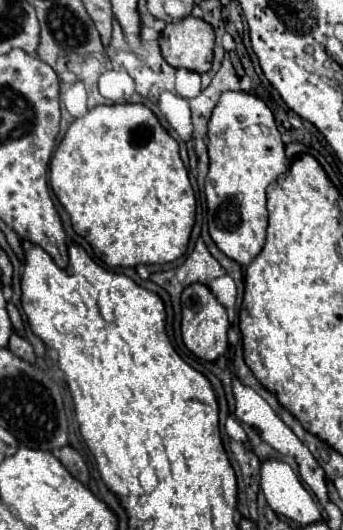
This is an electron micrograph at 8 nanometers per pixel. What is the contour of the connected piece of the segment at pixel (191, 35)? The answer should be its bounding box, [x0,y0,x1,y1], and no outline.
[160,16,214,74]

